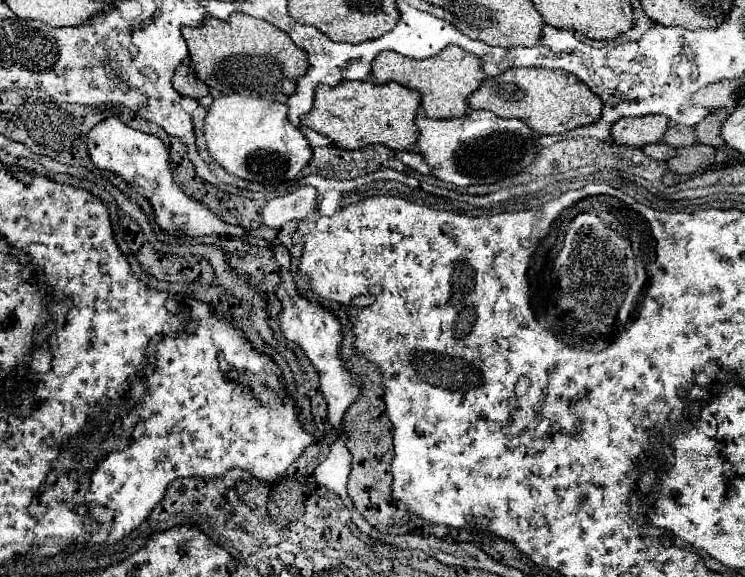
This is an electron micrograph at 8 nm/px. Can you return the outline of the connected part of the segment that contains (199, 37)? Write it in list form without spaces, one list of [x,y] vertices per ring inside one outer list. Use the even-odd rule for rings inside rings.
[[[231,13],[227,21],[219,21],[215,17],[205,19],[199,27],[183,27],[183,37],[189,47],[189,57],[193,61],[195,73],[201,81],[205,81],[209,87],[227,93],[243,93],[243,95],[293,95],[297,89],[297,81],[307,73],[307,53],[299,49],[291,37],[277,27],[273,27],[267,21],[259,21],[255,17],[249,17],[245,13]]]

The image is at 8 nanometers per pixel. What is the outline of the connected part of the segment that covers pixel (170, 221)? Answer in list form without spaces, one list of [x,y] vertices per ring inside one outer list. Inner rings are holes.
[[[105,119],[89,131],[87,149],[95,167],[113,171],[117,177],[121,177],[127,185],[131,185],[139,195],[143,195],[151,203],[155,223],[171,237],[223,235],[227,227],[231,229],[231,225],[221,221],[213,211],[209,211],[199,201],[193,201],[179,189],[179,185],[173,181],[169,151],[159,137],[135,131],[125,123],[121,123],[119,119]]]

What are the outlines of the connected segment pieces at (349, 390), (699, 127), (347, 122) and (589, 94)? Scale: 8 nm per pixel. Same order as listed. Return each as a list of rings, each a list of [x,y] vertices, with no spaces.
[[[269,245],[269,249],[275,253],[275,259],[279,263],[279,277],[281,277],[281,285],[277,289],[277,299],[281,301],[281,307],[283,307],[283,311],[279,313],[281,333],[287,341],[299,345],[307,355],[307,359],[315,365],[319,373],[319,383],[321,383],[319,389],[327,401],[327,419],[335,429],[339,429],[343,413],[359,397],[359,385],[357,385],[359,377],[351,375],[351,371],[345,369],[345,363],[339,357],[339,345],[341,345],[339,319],[329,309],[323,309],[321,305],[303,299],[295,291],[295,281],[291,279],[291,273],[289,273],[289,263],[291,263],[289,251],[285,247],[275,247],[275,245]]]
[[[715,109],[711,115],[707,115],[703,121],[699,121],[695,125],[697,143],[711,145],[711,147],[721,147],[723,145],[721,127],[723,127],[723,123],[725,123],[727,117],[729,117],[729,113],[725,109]]]
[[[345,81],[345,83],[339,83],[337,87],[319,85],[315,89],[313,109],[307,115],[303,115],[301,123],[329,137],[341,149],[363,149],[369,145],[385,145],[393,151],[409,151],[417,143],[417,137],[419,137],[417,127],[415,127],[415,117],[417,117],[419,107],[421,107],[421,95],[399,83],[377,85],[369,81]]]
[[[519,67],[497,77],[487,77],[483,85],[469,95],[469,107],[489,109],[499,117],[521,119],[541,135],[555,135],[599,121],[603,103],[583,81],[563,69]]]

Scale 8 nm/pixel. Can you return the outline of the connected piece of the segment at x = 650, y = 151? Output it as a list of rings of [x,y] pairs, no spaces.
[[[653,143],[653,145],[643,147],[643,151],[645,151],[645,155],[649,155],[655,161],[667,161],[677,153],[677,149],[667,143]]]

